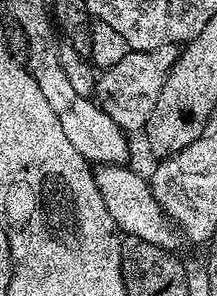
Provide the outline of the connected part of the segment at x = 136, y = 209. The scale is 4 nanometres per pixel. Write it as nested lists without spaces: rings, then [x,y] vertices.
[[[100,164],[95,167],[98,192],[102,192],[102,204],[106,204],[106,212],[110,212],[121,235],[158,244],[163,250],[175,251],[176,245],[182,242],[177,227],[164,213],[160,199],[154,196],[149,179],[145,175],[143,178],[136,170],[127,170],[128,168],[124,164],[118,166]]]

